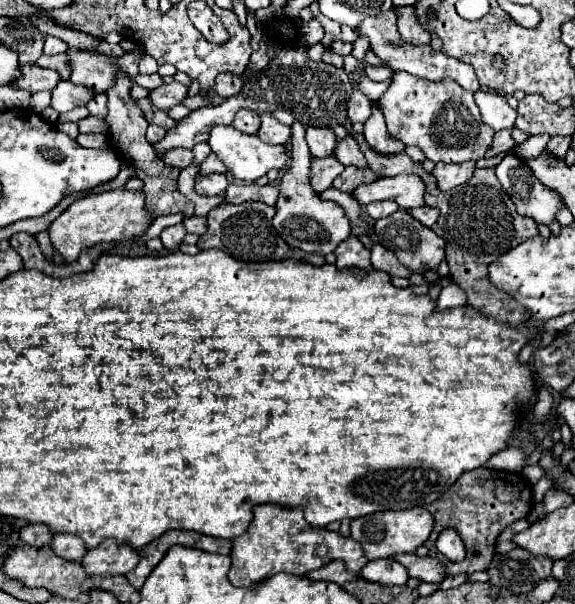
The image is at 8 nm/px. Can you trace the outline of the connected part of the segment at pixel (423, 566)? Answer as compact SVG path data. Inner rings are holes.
M394 555L396 561L400 561L410 577L418 577L426 583L440 583L446 577L444 563L434 557L418 557L418 555Z

